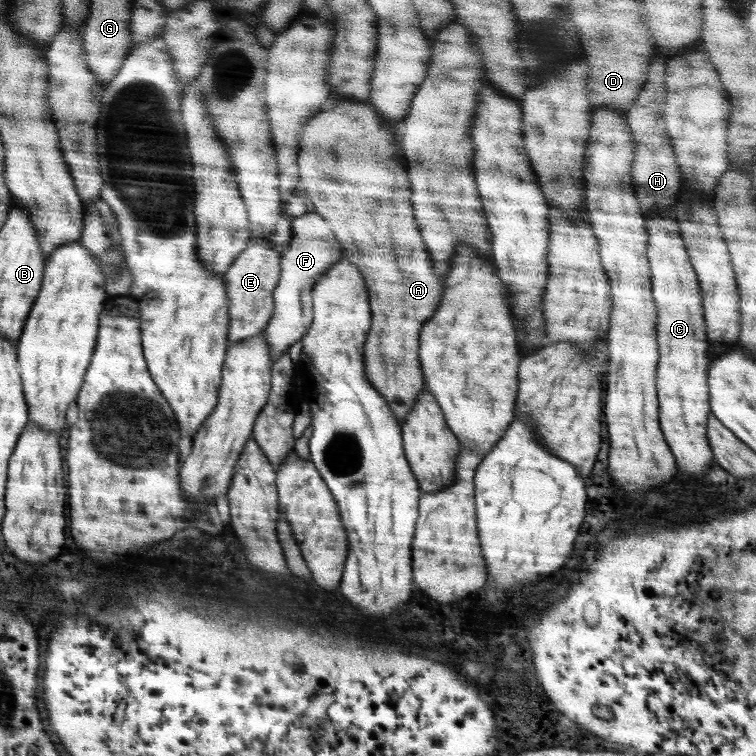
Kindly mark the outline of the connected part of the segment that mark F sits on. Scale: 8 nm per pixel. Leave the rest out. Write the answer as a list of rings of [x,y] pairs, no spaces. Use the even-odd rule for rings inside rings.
[[[304,214],[294,218],[292,237],[287,248],[281,254],[282,278],[273,292],[276,306],[273,308],[273,318],[261,333],[266,337],[272,348],[273,361],[289,352],[290,346],[304,338],[312,324],[312,286],[326,274],[326,270],[336,264],[338,260],[346,260],[346,250],[338,242],[337,234],[330,228],[330,222],[320,218],[318,214]],[[324,238],[324,240],[322,240]]]

